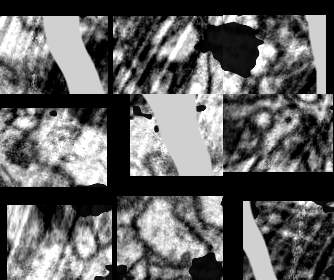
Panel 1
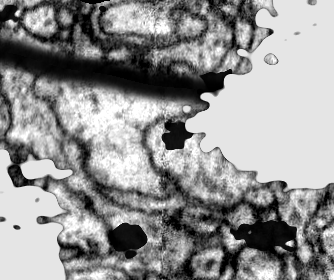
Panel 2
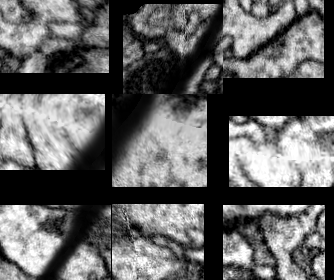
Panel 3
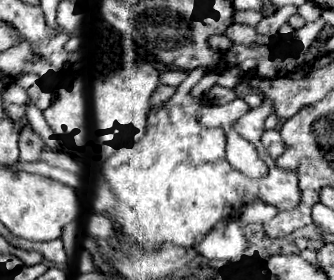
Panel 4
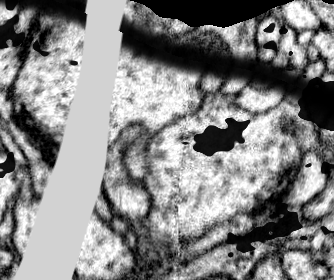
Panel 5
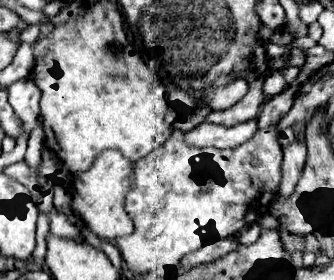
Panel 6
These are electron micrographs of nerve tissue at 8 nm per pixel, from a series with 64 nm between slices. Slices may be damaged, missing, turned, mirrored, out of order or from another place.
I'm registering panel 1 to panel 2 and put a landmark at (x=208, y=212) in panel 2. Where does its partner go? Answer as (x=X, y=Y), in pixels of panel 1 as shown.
(x=225, y=122)

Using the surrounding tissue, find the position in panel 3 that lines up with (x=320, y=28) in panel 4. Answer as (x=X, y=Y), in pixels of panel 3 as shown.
(x=281, y=0)

